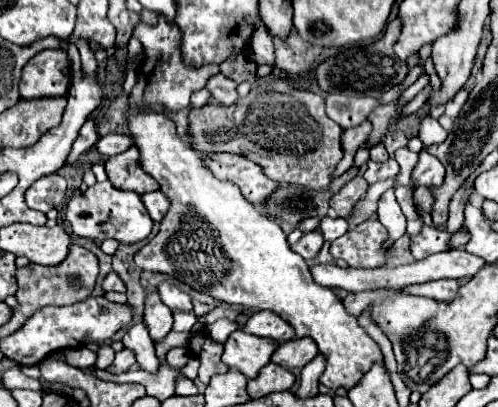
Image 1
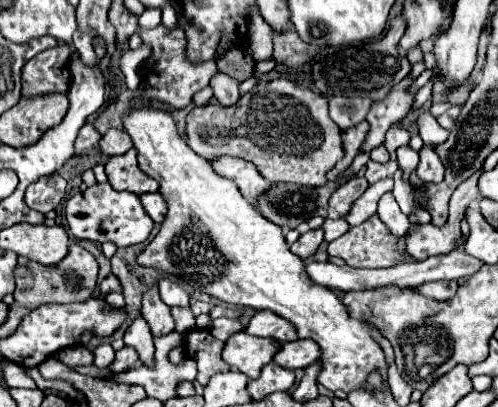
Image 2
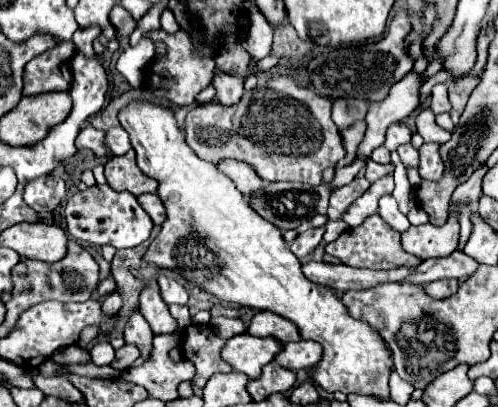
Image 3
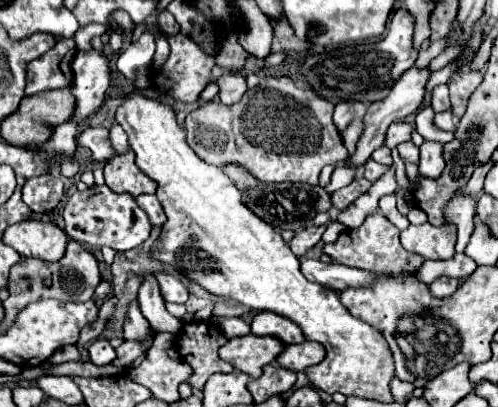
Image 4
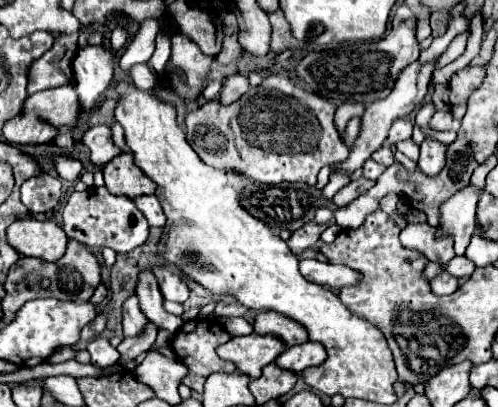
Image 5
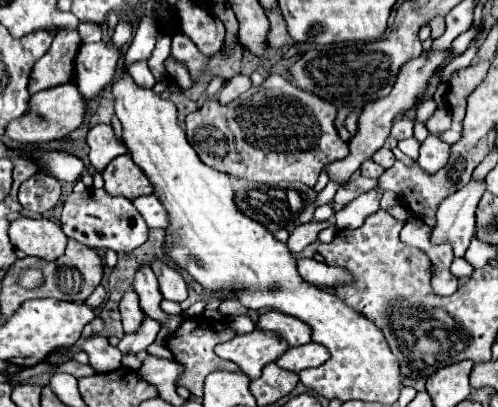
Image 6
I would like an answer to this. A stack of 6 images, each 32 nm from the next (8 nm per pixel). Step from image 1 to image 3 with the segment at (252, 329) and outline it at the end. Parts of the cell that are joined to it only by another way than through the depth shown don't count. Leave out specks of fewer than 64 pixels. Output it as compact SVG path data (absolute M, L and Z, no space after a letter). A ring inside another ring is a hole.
M268 310L254 314L254 318L248 326L248 334L252 334L252 336L270 336L270 338L276 338L282 344L300 340L298 328L290 320L280 318L278 314L268 312Z

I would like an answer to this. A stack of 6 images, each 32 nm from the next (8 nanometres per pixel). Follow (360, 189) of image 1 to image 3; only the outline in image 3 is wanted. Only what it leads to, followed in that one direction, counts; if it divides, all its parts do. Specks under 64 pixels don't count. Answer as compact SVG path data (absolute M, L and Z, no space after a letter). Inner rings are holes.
M356 176L350 184L346 184L346 186L342 186L342 188L336 188L336 190L332 192L332 196L330 196L330 206L336 208L340 214L344 214L344 212L350 208L350 204L368 190L368 186L370 186L370 182L368 182L364 176Z

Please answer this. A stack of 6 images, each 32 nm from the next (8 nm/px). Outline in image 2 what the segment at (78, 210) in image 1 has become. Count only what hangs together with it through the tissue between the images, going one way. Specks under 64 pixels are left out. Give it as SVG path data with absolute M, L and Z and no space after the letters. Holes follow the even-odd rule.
M108 182L94 184L86 188L86 192L80 192L72 196L66 204L64 216L70 226L70 234L80 240L92 240L92 242L114 242L116 246L132 246L138 242L144 242L150 236L150 230L154 226L152 218L146 214L140 198L132 192L118 192Z

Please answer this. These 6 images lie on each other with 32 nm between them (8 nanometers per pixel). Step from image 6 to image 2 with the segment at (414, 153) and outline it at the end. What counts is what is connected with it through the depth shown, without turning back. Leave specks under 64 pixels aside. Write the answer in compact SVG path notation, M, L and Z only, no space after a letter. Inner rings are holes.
M404 146L404 148L398 148L396 150L396 156L398 156L398 164L402 170L402 180L410 180L410 172L416 170L416 164L418 164L418 152L414 152L410 146Z

